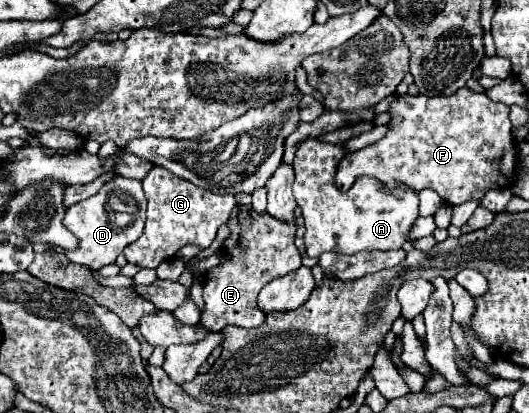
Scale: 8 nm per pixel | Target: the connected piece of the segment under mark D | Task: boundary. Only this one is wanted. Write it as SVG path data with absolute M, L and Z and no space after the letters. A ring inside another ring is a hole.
M115 176L95 196L67 208L63 224L79 238L79 248L65 256L71 262L83 264L91 270L99 270L107 264L115 264L115 258L143 234L145 208L147 208L147 200L141 182Z

